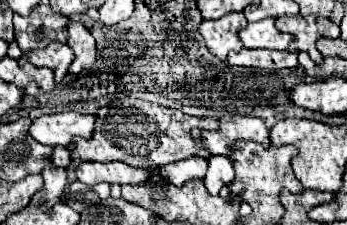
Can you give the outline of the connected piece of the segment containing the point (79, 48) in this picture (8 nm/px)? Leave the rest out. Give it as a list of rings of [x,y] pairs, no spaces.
[[[71,21],[67,31],[69,31],[67,45],[75,51],[75,59],[69,67],[69,73],[81,73],[83,69],[89,69],[95,63],[95,57],[97,57],[95,39],[81,21]]]

